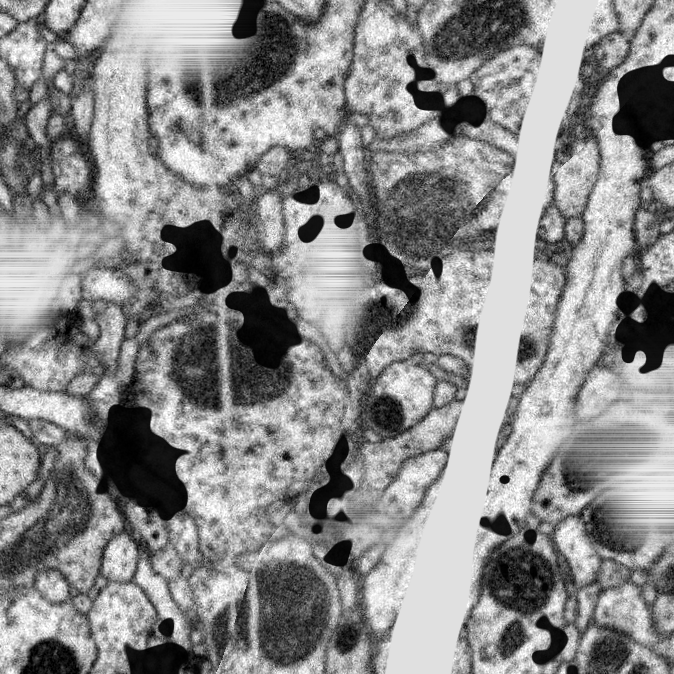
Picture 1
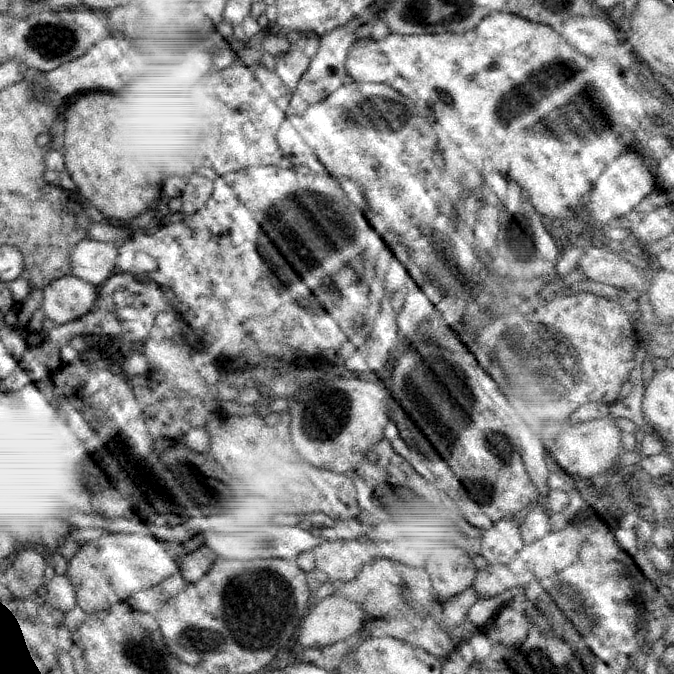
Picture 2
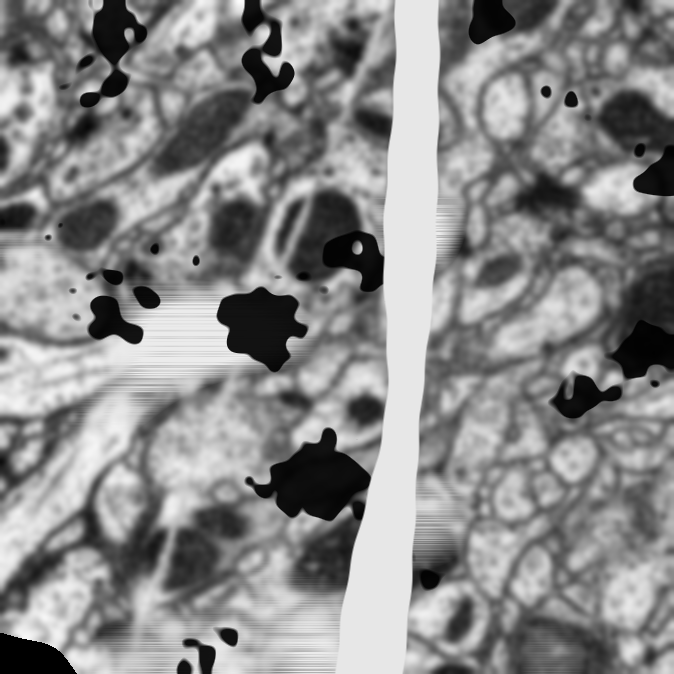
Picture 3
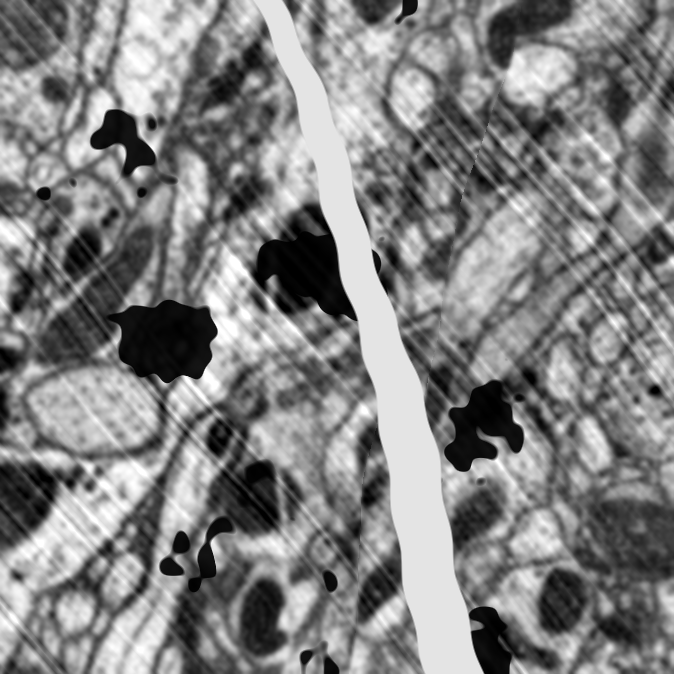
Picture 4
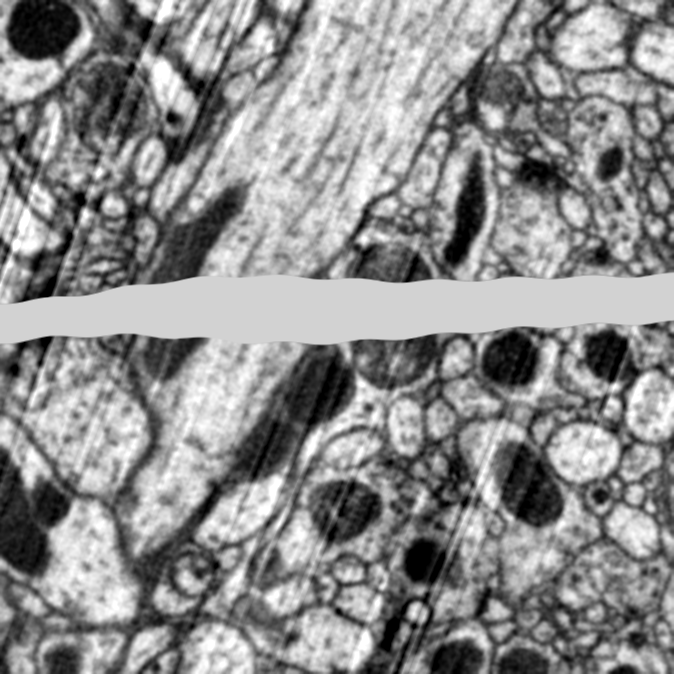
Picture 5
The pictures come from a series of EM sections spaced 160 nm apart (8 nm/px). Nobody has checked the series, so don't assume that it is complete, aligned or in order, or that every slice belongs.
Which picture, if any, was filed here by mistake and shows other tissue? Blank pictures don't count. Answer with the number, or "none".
5

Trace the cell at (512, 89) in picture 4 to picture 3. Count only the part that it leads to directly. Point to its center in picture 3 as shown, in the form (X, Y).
(626, 189)

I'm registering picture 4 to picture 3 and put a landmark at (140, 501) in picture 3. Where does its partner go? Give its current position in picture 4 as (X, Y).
(252, 560)

